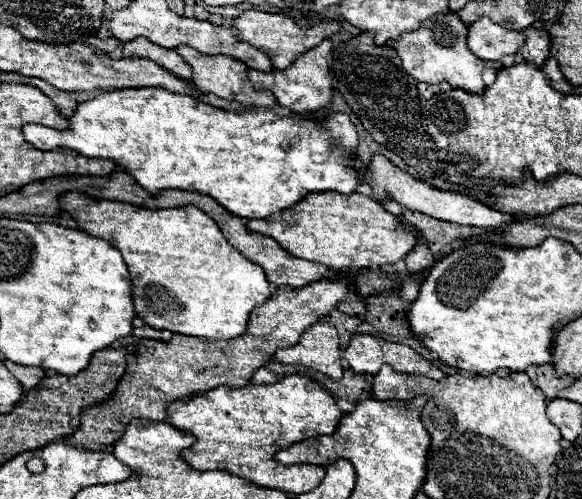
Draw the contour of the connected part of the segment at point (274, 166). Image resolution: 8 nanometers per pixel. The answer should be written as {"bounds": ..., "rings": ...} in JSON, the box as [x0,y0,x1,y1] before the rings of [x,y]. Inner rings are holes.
{"bounds":[23,87,361,219],"rings":[[[163,87],[115,89],[105,91],[89,103],[79,105],[67,131],[57,131],[29,123],[23,127],[25,141],[37,149],[67,147],[87,157],[113,159],[121,169],[131,173],[149,193],[161,189],[189,189],[211,195],[227,211],[243,219],[263,219],[299,203],[309,193],[339,191],[353,193],[361,183],[353,159],[357,157],[357,131],[349,115],[329,111],[323,119],[295,121],[281,117],[271,109],[221,109],[195,101],[191,95],[171,93]]]}

